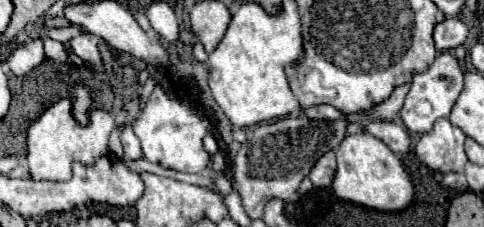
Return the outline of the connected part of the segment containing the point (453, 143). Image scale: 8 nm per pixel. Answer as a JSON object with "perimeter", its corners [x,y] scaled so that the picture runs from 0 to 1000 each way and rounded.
{"perimeter":[[[926,524],[901,533],[888,586],[876,586],[860,630],[860,683],[893,744],[909,762],[959,753],[967,692],[959,674],[963,595],[930,551]]]}

